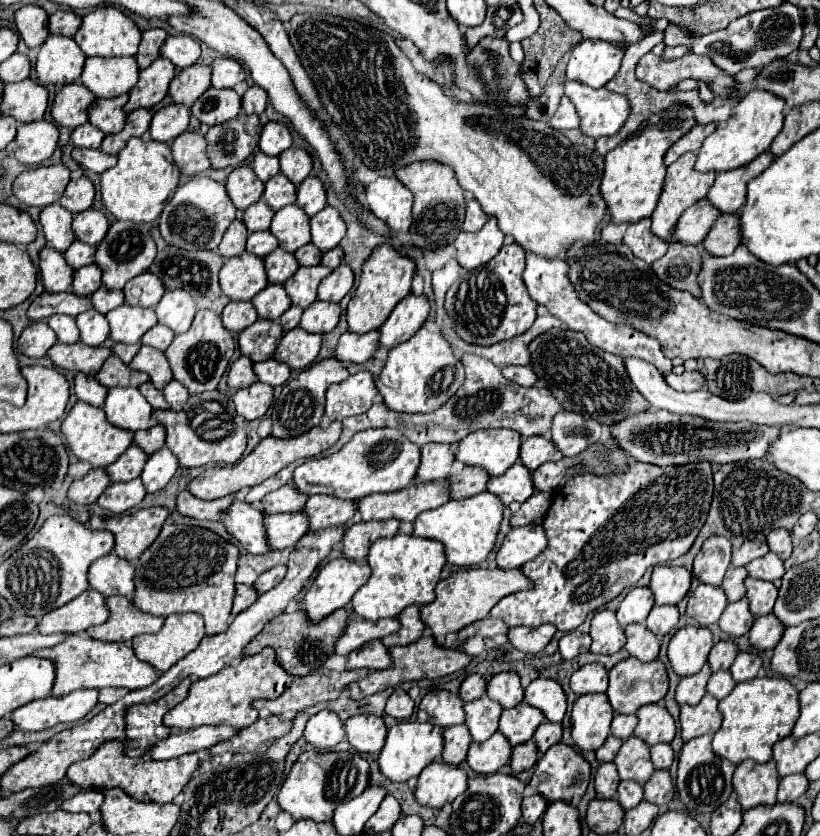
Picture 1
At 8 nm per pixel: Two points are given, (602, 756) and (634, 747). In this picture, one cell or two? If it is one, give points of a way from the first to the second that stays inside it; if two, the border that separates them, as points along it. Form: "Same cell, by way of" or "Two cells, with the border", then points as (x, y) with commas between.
Two cells, with the border (614, 762), (615, 758), (617, 757), (617, 752), (619, 752), (619, 750), (621, 749), (621, 746), (623, 745), (624, 741)

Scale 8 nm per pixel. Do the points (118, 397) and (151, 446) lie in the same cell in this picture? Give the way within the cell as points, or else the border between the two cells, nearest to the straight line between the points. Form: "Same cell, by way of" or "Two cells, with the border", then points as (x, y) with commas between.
Two cells, with the border (134, 433), (138, 432), (139, 430), (149, 430), (149, 428), (156, 426), (158, 423)

